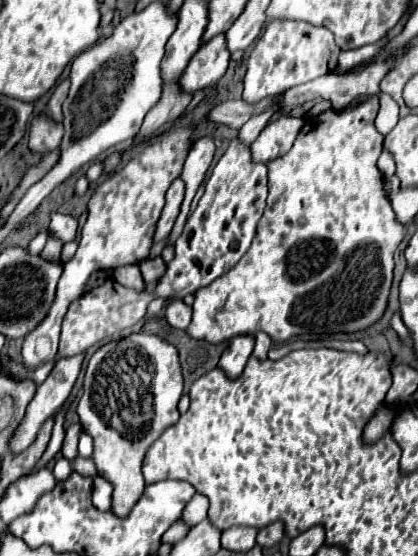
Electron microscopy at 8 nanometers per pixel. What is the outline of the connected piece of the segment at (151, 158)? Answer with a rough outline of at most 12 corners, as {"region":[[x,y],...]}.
{"region":[[177,129],[97,187],[23,367],[57,359],[61,317],[91,273],[141,263],[191,129]]}

